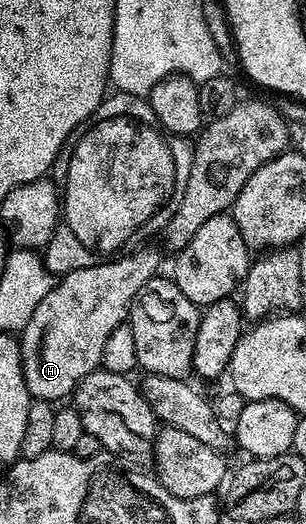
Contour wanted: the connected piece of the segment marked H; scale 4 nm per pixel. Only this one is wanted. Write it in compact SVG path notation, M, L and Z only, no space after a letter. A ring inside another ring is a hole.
M142 248L131 256L121 256L91 268L76 266L32 310L28 326L20 333L20 347L22 373L33 399L62 402L58 400L67 399L88 374L99 371L108 334L127 323L130 303L149 280L159 275L162 256L156 249Z

